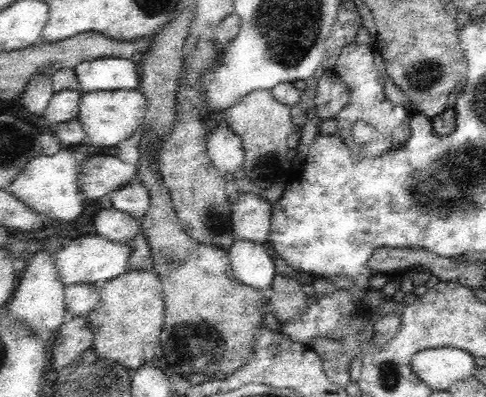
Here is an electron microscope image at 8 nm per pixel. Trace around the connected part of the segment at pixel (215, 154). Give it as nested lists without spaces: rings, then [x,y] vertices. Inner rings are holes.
[[[225,124],[210,131],[206,143],[207,154],[222,176],[226,173],[241,174],[244,151],[241,138]]]

